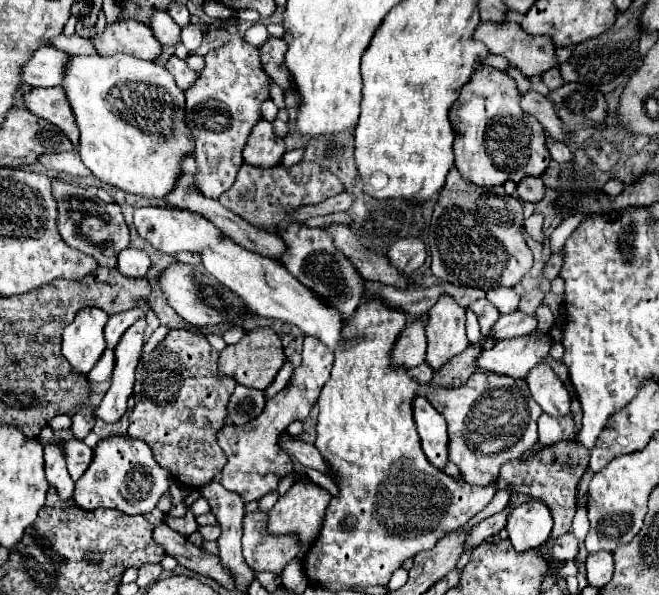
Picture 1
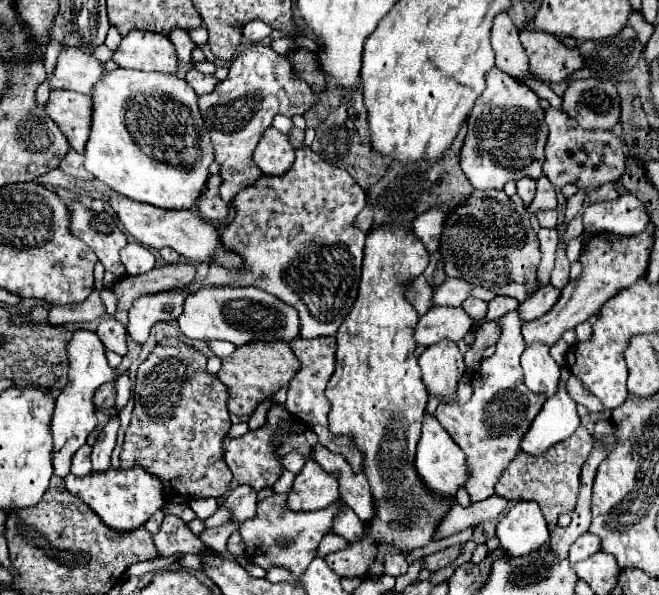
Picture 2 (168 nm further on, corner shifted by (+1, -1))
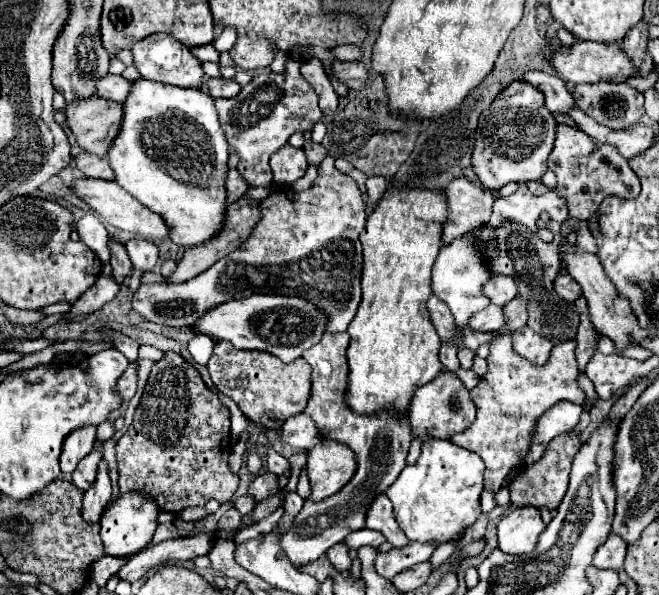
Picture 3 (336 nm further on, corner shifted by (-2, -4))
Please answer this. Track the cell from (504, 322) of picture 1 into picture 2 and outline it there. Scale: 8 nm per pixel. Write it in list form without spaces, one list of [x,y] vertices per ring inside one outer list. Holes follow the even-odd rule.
[[[551,283],[543,285],[535,295],[531,295],[523,305],[519,305],[519,317],[521,321],[533,321],[533,317],[545,315],[559,299],[561,291],[555,289]]]

